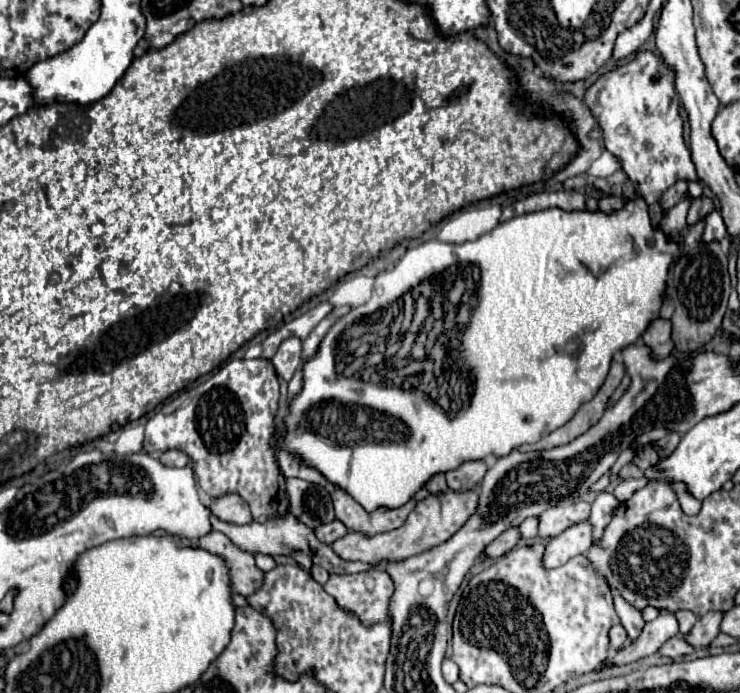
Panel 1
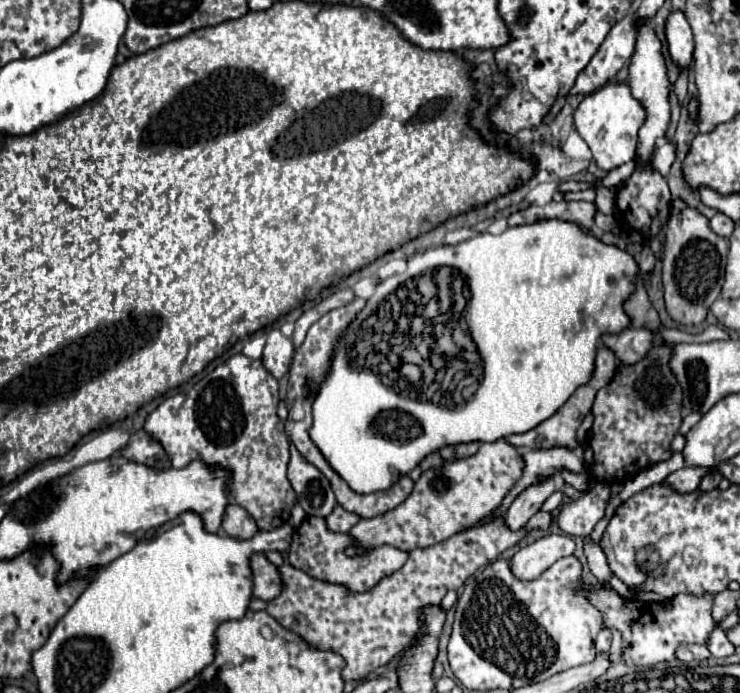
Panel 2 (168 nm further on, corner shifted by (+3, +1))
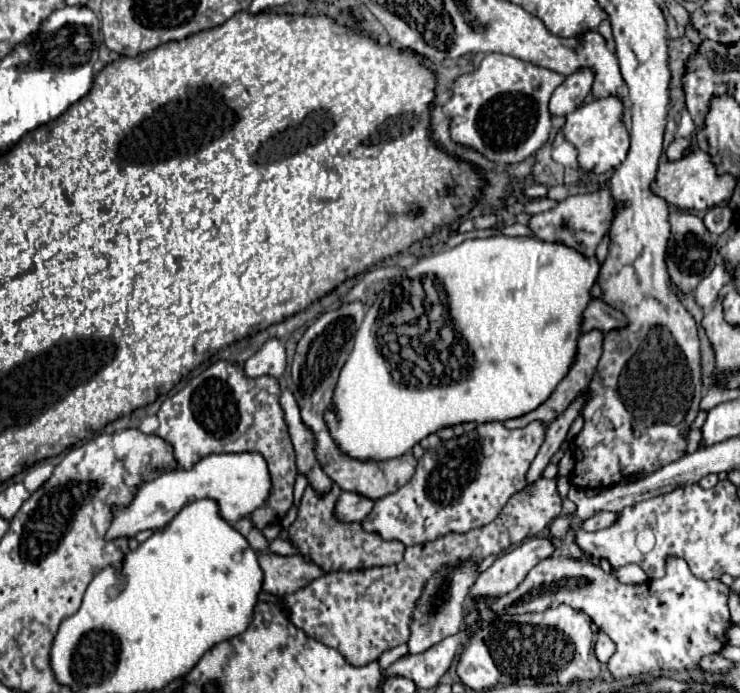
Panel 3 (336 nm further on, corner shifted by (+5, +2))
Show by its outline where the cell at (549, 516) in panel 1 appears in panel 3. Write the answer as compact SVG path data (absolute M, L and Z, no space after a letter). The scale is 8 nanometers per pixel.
M596 512L594 516L586 518L580 524L580 528L586 530L586 532L596 532L596 530L602 530L602 528L612 526L616 522L616 518L618 518L618 514L614 514L614 512Z

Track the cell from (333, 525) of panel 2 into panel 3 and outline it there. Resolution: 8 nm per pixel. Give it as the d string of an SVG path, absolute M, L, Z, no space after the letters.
M342 492L334 506L334 516L340 522L362 522L368 516L368 512L372 510L372 506L374 506L374 502L360 494Z

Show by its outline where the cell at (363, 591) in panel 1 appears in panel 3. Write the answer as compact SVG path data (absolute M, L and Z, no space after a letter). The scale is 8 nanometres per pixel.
M336 484L324 498L318 498L310 486L306 488L302 496L302 504L298 508L296 522L288 528L288 540L298 550L298 554L302 554L306 562L316 564L324 572L334 572L334 570L356 572L356 570L368 570L374 566L398 564L404 556L406 546L398 540L388 542L376 534L364 532L358 522L352 522L352 524L338 522L334 518L334 504L338 496L340 496L340 488L336 488Z

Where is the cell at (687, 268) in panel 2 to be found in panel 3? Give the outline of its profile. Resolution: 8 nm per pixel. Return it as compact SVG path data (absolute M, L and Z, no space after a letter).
M674 210L674 212L670 212L670 226L672 226L672 236L668 242L668 256L666 256L670 282L680 292L690 294L696 290L700 280L714 270L716 260L720 258L720 252L718 252L714 236L708 232L702 218L690 214L690 212L684 212L684 210Z

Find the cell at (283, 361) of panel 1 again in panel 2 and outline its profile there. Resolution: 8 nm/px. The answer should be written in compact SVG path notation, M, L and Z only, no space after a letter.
M272 329L266 337L266 347L262 353L262 365L276 377L284 377L290 369L294 355L294 345L290 339L286 339L280 329Z

